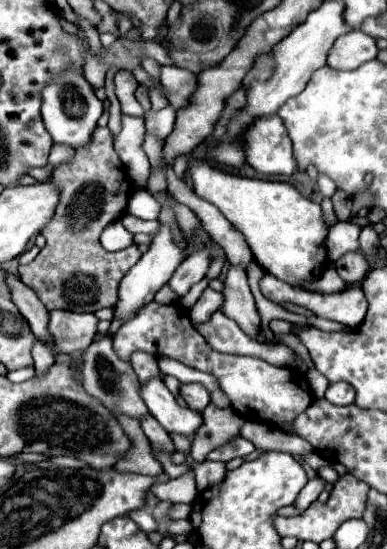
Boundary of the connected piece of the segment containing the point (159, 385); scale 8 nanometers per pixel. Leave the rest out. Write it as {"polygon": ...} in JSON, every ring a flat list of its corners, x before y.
{"polygon":[[162,378,146,382,140,394,150,414,162,424,168,434,182,434,186,438,192,438,202,426,202,416,194,410,182,410,164,386]]}

